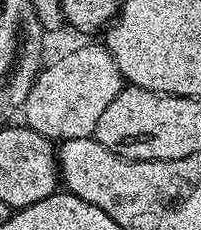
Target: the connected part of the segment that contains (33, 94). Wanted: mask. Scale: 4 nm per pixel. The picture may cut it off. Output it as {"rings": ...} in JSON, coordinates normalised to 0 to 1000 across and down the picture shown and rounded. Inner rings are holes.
{"rings":[[[502,187],[428,191],[413,209],[368,209],[328,226],[274,278],[234,274],[169,343],[159,391],[139,391],[139,426],[114,443],[100,487],[129,522],[124,552],[179,565],[179,583],[229,591],[259,617],[353,609],[358,600],[453,600],[478,530],[498,530],[498,496],[597,409],[617,352],[547,222]]]}

